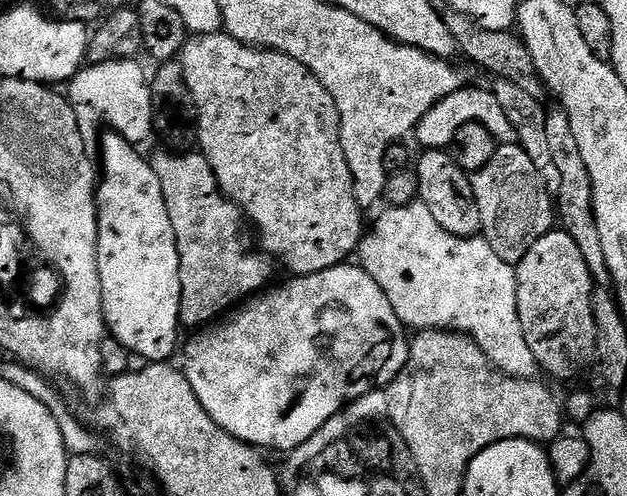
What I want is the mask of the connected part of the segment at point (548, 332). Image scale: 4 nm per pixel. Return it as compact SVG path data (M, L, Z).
M553 229L515 267L517 277L517 317L521 317L521 333L525 333L525 342L539 362L540 372L555 379L575 379L587 366L595 363L597 349L597 321L593 317L593 293L596 282L589 273L589 265L585 265L585 257L581 257L581 249L577 249L577 241L569 237L561 229Z

